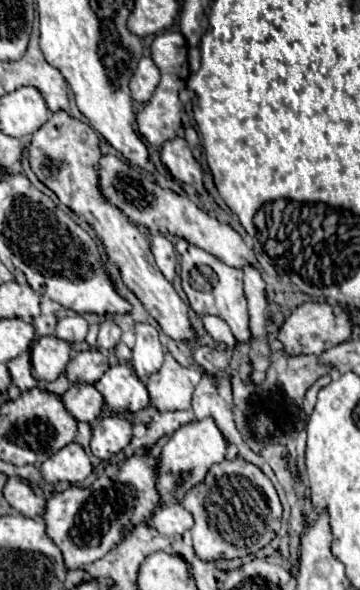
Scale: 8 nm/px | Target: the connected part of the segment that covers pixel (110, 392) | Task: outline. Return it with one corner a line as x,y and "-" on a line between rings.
128,364
110,366
94,386
104,396
106,406
116,414
138,412
150,406
150,396
144,380
140,380
134,368

